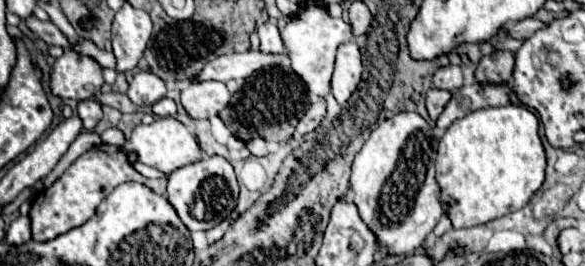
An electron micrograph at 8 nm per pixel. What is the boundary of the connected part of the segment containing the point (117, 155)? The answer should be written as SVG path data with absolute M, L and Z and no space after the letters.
M99 144L91 150L87 150L82 156L77 158L63 174L59 180L55 180L49 188L45 188L43 192L37 194L37 198L33 198L31 202L31 234L35 242L47 242L57 238L59 234L69 232L71 228L77 228L81 224L85 224L93 214L95 208L99 206L99 202L109 196L121 182L141 182L145 186L149 186L155 194L165 194L165 186L167 180L149 180L145 176L141 176L127 160L127 154L119 148L119 146L111 146L111 144Z

